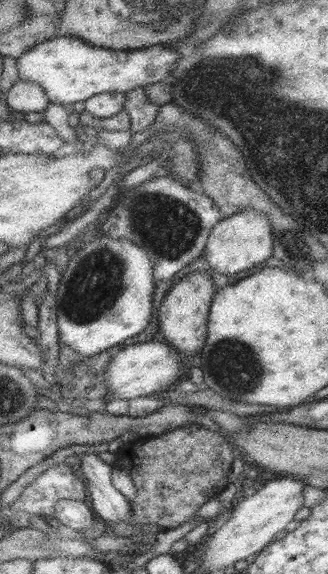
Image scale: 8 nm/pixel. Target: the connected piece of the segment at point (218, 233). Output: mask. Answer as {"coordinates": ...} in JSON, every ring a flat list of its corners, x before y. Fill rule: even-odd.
{"coordinates":[[244,210,239,214,223,217,209,232,201,258,205,259,215,273,235,274,247,270,259,262,272,258,271,228,272,224,269,224,266,214,258,210]]}

